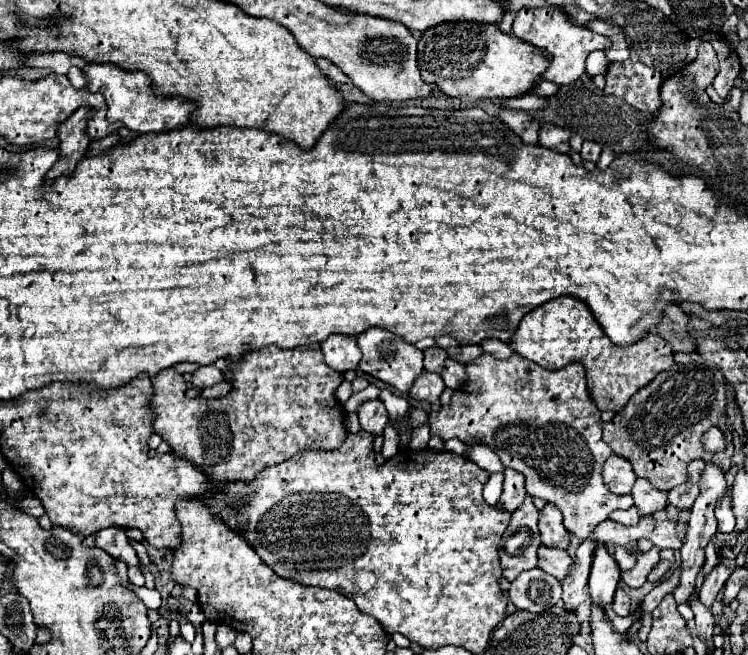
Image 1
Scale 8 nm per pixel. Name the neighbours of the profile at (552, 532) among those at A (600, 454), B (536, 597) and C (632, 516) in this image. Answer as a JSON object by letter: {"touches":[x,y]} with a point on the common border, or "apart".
{"A":{"touches":[561,515]},"B":"apart","C":"apart"}

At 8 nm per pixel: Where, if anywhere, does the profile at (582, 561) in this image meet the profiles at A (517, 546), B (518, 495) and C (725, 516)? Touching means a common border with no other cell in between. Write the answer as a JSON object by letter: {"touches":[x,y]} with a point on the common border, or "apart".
{"A":"apart","B":"apart","C":"apart"}

